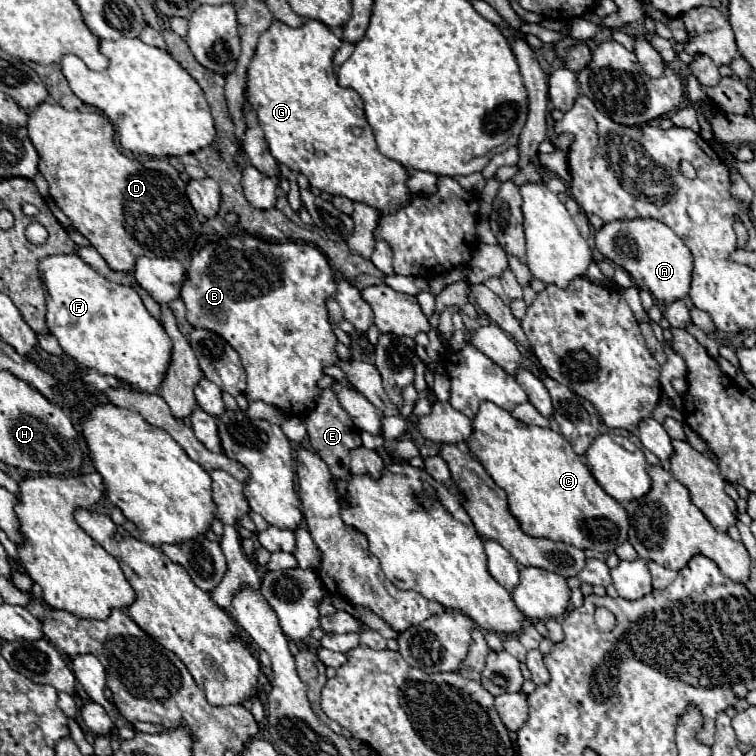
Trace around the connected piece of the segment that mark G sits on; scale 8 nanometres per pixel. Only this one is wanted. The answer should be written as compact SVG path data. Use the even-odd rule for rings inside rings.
M274 19L270 29L266 29L266 33L262 33L258 39L258 49L248 65L246 101L258 115L258 123L264 131L270 153L278 163L306 175L310 185L320 191L372 205L380 213L396 213L400 207L406 207L412 197L410 189L406 187L406 169L378 151L360 95L338 85L332 57L340 45L342 39L338 39L320 21L308 19L300 27L288 27L286 23Z

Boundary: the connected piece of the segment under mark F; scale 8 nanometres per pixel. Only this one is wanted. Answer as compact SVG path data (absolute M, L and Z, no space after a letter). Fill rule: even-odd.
M78 255L44 257L38 263L38 269L46 287L46 305L48 305L46 323L50 333L58 339L64 353L68 353L80 367L94 367L102 375L114 375L138 391L156 393L170 363L172 341L166 335L162 323L146 311L138 293L128 285L104 279L100 273L88 267Z

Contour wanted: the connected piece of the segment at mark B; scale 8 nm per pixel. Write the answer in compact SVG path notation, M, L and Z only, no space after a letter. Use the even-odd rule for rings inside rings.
M236 235L236 237L228 237L228 239L220 239L218 243L210 243L206 247L202 247L192 259L190 265L186 267L186 279L180 287L180 299L186 305L186 319L192 327L202 327L202 329L210 329L218 335L222 335L240 355L240 361L246 369L246 377L248 377L248 387L244 391L244 395L248 397L248 401L266 401L278 409L284 409L290 415L302 415L308 409L314 409L318 395L322 393L316 387L316 381L322 377L322 367L334 365L336 361L336 335L332 333L332 327L328 323L328 311L326 311L326 299L336 295L336 283L334 283L334 273L332 267L328 265L328 259L322 251L318 251L314 245L304 243L304 241L286 241L286 243L276 243L276 241L262 241L256 239L252 235Z

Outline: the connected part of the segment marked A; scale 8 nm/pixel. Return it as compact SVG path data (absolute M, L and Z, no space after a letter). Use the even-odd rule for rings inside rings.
M638 217L606 223L596 231L596 249L606 259L624 267L636 287L646 287L654 299L662 303L682 299L690 291L692 253L668 225L662 225L656 219Z

